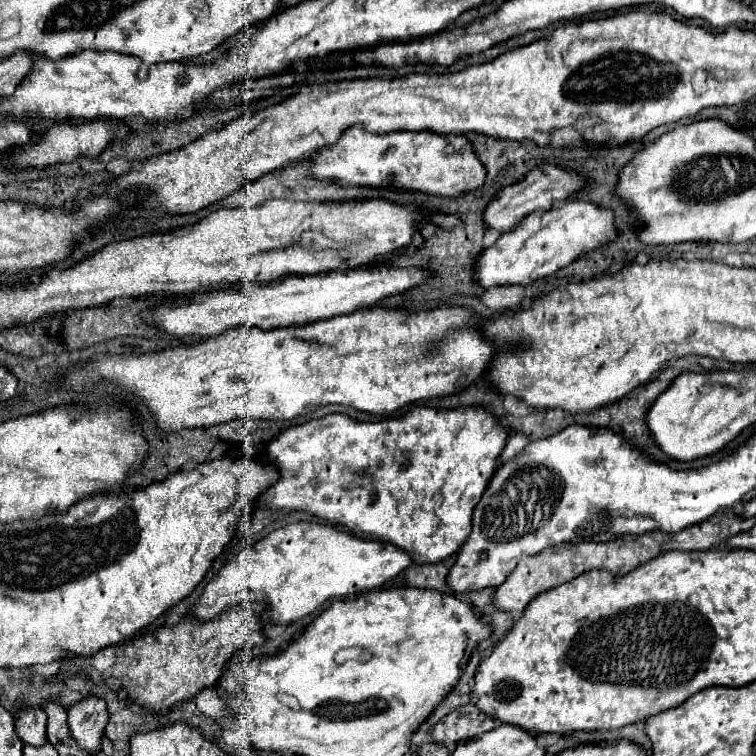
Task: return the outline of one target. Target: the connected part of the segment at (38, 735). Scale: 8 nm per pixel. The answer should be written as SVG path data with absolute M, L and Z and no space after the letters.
M28 709L28 713L18 713L16 733L24 743L42 747L46 743L46 713L42 709Z

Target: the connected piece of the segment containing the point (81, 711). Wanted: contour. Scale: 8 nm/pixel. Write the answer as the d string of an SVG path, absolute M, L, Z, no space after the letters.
M90 697L68 709L70 733L78 743L78 747L84 749L88 755L96 755L100 751L106 725L108 725L108 711L102 699Z

